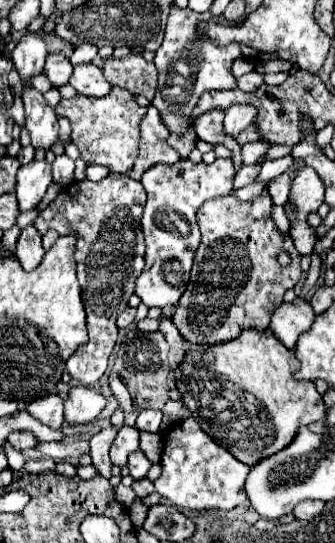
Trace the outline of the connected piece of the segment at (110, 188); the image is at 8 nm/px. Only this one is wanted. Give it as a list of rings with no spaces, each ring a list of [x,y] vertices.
[[[148,107],[140,121],[140,153],[134,167],[128,173],[112,173],[100,181],[74,181],[64,187],[58,197],[34,219],[34,227],[40,235],[54,229],[60,235],[76,235],[76,263],[78,283],[82,287],[82,301],[88,315],[90,341],[80,345],[68,359],[66,371],[72,379],[92,385],[106,367],[108,357],[116,345],[118,327],[116,317],[128,307],[132,287],[140,271],[144,269],[144,237],[140,235],[140,215],[146,203],[146,191],[140,183],[144,171],[156,163],[176,163],[180,157],[166,143],[168,129],[162,125],[156,107]]]

